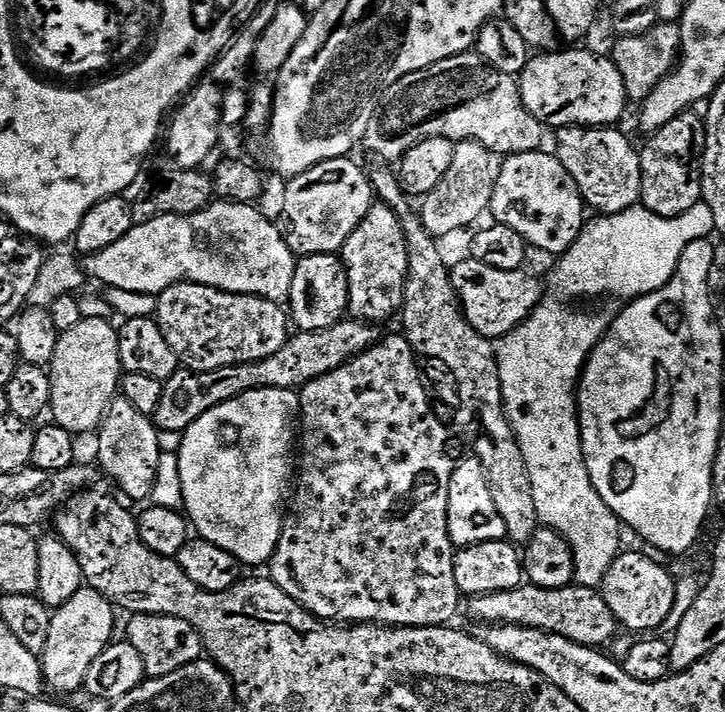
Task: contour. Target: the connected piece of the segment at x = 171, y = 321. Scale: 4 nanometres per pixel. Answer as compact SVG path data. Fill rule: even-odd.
M175 284L159 293L154 319L162 334L166 334L170 350L174 350L181 365L191 372L238 368L241 364L266 360L282 350L290 335L289 313L277 301L263 300L260 296L240 296L236 292L220 292L217 288L201 284Z

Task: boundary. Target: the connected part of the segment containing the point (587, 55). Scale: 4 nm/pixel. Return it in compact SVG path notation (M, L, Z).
M548 50L543 54L536 54L529 59L523 72L518 76L520 97L530 112L542 125L552 130L561 128L582 128L595 130L616 126L623 118L624 111L630 108L622 74L618 66L607 55L595 56L592 52L576 52L580 50L568 50L572 52L560 52L561 50Z

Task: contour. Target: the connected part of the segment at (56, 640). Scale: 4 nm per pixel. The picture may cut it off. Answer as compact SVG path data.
M82 586L70 600L53 613L50 637L44 653L41 653L41 668L45 687L60 694L70 694L84 685L86 674L94 659L113 641L115 607L93 588Z

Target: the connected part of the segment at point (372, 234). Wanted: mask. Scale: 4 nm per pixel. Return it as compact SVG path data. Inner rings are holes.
M376 202L373 203L372 209L366 214L366 218L362 218L360 225L354 230L354 234L350 234L350 238L343 246L342 259L344 262L344 269L348 275L348 316L353 320L360 320L364 324L371 324L373 326L383 325L383 320L388 320L392 315L399 313L404 307L404 283L408 277L408 247L406 246L406 238L402 234L402 226L400 219L396 217L394 212L390 210L385 204Z

